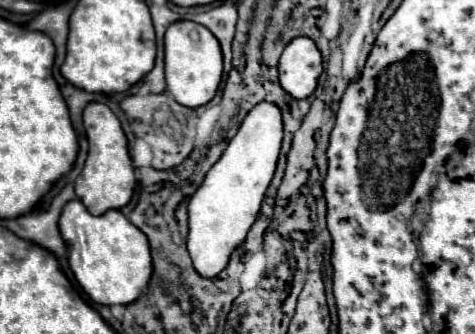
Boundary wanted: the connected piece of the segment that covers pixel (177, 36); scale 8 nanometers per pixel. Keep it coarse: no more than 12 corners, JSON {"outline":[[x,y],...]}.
{"outline":[[190,20],[164,36],[166,92],[208,104],[224,62],[216,36]]}

